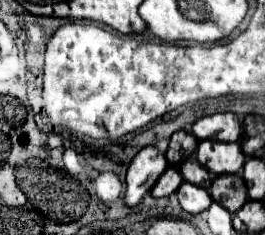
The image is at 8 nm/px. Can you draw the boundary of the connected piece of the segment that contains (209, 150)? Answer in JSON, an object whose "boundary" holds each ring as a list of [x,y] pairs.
{"boundary":[[[202,141],[196,149],[196,161],[214,175],[238,173],[244,167],[246,157],[238,143],[210,143]]]}

